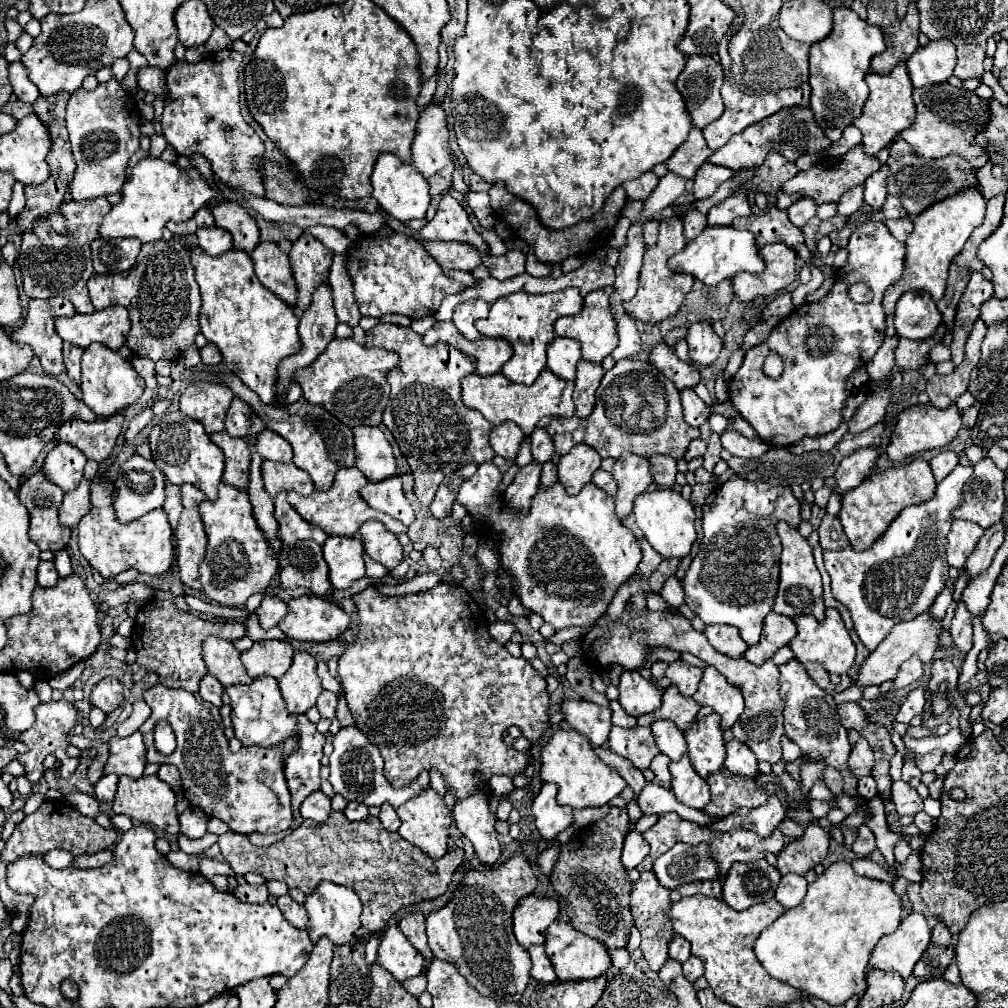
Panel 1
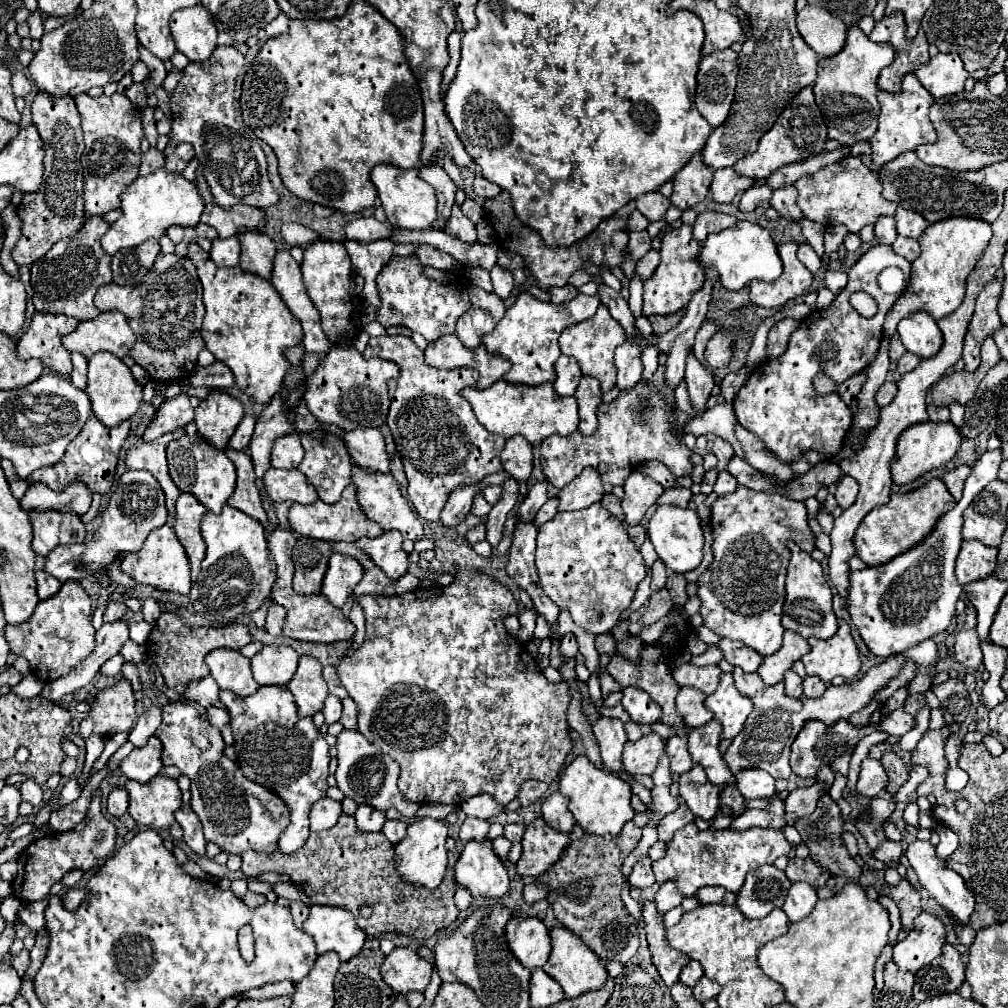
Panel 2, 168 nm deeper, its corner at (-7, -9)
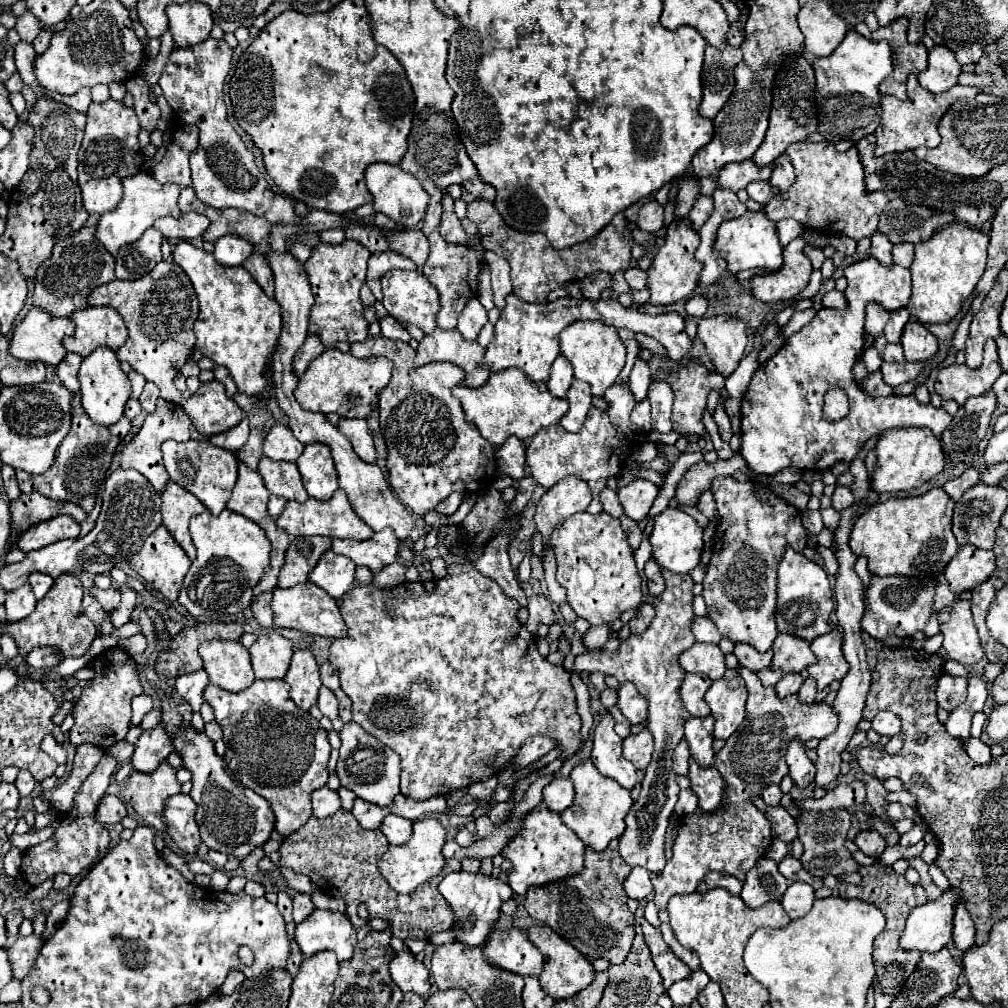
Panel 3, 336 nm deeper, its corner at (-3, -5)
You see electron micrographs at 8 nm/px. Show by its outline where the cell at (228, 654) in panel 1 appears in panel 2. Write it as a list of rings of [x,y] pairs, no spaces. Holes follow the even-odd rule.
[[[215,649],[207,653],[205,663],[221,689],[229,689],[243,697],[253,695],[259,689],[251,675],[251,661],[235,649]]]

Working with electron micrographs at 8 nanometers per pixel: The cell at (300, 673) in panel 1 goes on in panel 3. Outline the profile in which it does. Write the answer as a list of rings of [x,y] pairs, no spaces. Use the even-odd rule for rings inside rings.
[[[297,649],[293,653],[285,681],[291,685],[291,699],[299,709],[309,711],[317,703],[321,679],[319,679],[319,665],[311,655],[311,651]]]

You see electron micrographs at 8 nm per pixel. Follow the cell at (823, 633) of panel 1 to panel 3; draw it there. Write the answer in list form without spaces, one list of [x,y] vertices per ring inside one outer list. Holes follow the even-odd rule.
[[[835,627],[831,633],[817,637],[811,643],[811,651],[817,657],[815,665],[809,665],[809,675],[817,681],[817,689],[825,689],[831,681],[839,681],[847,675],[849,663],[843,657],[843,633]]]

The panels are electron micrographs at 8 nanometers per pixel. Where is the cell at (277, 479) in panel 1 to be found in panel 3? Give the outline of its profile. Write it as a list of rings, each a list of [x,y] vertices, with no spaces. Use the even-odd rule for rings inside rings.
[[[261,457],[257,471],[261,473],[265,487],[273,495],[283,497],[283,499],[293,499],[293,501],[299,501],[299,503],[309,499],[295,463],[271,461],[267,457]]]

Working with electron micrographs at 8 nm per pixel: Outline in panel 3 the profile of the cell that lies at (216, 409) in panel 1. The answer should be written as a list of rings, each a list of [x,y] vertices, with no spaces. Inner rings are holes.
[[[215,379],[203,383],[199,391],[193,393],[189,399],[183,399],[181,407],[203,437],[223,433],[245,417],[241,407],[231,397],[227,397],[225,387]]]

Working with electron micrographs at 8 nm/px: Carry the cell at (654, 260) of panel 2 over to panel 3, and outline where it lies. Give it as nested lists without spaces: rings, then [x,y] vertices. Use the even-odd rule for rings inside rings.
[[[629,267],[625,271],[625,279],[631,289],[645,289],[647,287],[647,273],[641,267]]]

